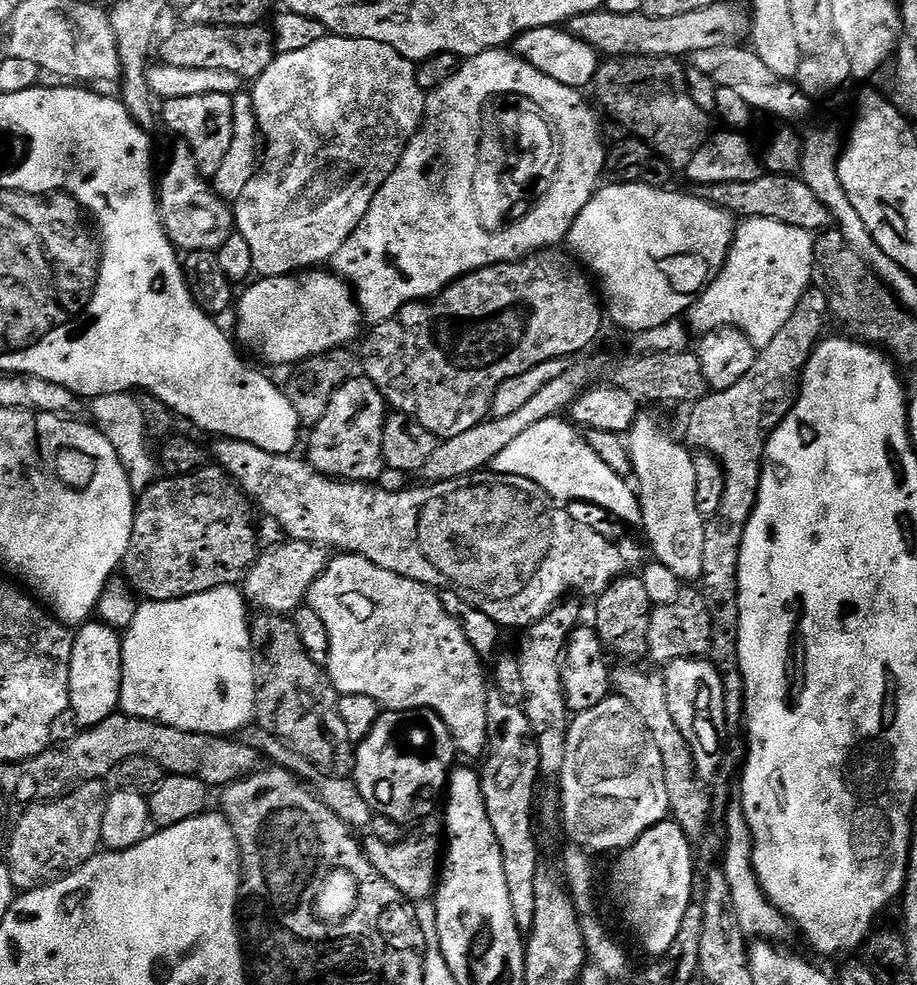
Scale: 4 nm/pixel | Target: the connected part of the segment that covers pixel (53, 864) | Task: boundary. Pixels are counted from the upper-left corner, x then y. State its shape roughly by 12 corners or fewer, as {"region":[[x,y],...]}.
{"region":[[87,780],[30,804],[6,849],[13,889],[53,884],[101,851],[110,795]]}

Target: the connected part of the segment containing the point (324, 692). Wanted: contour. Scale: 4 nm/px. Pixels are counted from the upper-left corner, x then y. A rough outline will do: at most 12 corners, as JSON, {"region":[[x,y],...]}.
{"region":[[251,617],[255,723],[320,768],[354,748],[294,622]]}

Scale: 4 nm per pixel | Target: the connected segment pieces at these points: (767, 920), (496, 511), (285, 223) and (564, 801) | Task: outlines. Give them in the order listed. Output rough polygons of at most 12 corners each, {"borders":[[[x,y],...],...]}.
{"borders":[[[729,803],[722,867],[745,937],[784,942],[790,921],[752,865],[744,807]],[[216,438],[287,539],[527,629],[636,552],[530,478],[387,492]],[[326,34],[250,91],[257,277],[324,266],[424,123],[417,65]],[[615,694],[569,723],[575,847],[619,853],[670,816],[662,754]]]}

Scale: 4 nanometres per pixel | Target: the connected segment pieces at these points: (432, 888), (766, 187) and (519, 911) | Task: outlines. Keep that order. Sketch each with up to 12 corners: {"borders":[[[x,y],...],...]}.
{"borders":[[[442,828],[362,844],[374,870],[410,902],[427,901],[442,872]],[[798,176],[703,185],[703,199],[738,218],[811,233],[833,218]],[[489,691],[480,785],[510,907],[534,926],[542,871],[538,742],[523,707]]]}

